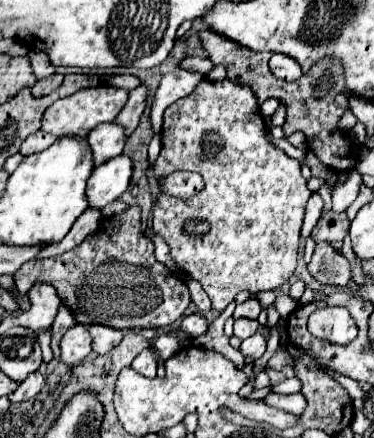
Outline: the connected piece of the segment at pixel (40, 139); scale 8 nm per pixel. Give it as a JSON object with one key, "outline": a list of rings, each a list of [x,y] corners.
{"outline":[[[37,130],[37,132],[33,132],[33,134],[21,144],[21,150],[19,150],[19,152],[21,152],[23,156],[29,156],[29,154],[35,154],[35,152],[41,152],[41,150],[49,148],[55,140],[57,140],[57,138],[55,138],[53,134],[43,132],[43,130]]]}

